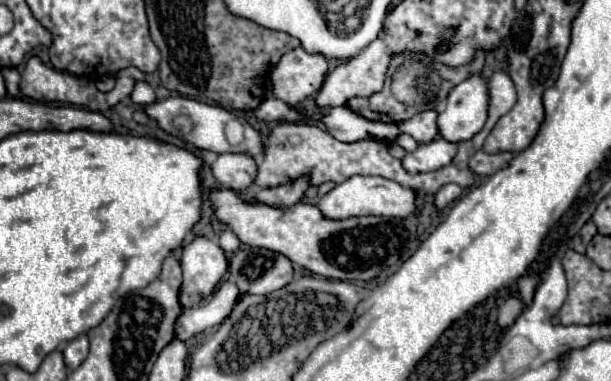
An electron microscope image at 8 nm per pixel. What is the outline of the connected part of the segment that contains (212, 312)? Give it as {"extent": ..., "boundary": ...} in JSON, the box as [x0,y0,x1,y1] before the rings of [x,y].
{"extent":[175,281,239,341],"boundary":[[[231,281],[221,283],[221,287],[215,291],[213,299],[197,309],[185,309],[179,319],[177,319],[177,329],[175,335],[181,341],[187,341],[189,337],[193,337],[195,333],[201,333],[209,327],[217,327],[235,307],[239,299],[239,291],[237,285]]]}

